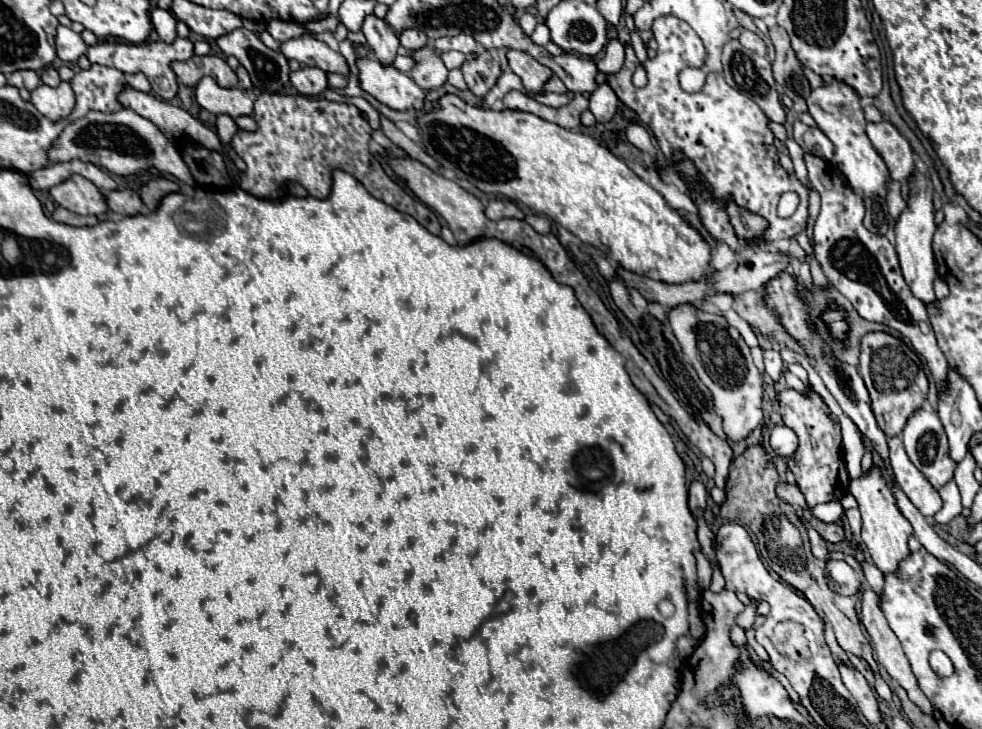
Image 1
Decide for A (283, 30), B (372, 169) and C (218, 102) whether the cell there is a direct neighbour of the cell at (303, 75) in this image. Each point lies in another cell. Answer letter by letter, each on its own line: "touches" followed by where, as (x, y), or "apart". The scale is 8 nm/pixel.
A: apart
B: touches (306, 95)
C: apart

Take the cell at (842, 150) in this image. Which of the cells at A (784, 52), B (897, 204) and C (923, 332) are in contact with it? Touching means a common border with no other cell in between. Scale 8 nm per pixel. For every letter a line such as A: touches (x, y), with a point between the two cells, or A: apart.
A: touches (805, 101)
B: touches (886, 188)
C: touches (844, 180)

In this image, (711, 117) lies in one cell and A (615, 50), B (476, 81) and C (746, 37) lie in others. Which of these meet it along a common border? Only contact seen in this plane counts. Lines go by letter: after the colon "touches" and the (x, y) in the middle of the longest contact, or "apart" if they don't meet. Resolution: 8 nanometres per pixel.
A: touches (622, 64)
B: apart
C: apart

